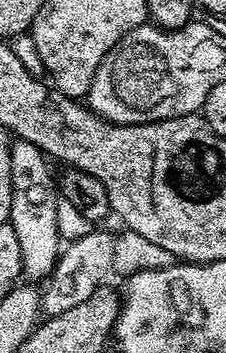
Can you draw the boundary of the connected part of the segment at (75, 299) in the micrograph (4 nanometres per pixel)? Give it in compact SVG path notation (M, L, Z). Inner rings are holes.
M91 229L83 237L72 240L57 256L53 273L44 284L41 294L41 310L46 316L52 317L59 313L67 313L67 309L75 309L91 293L95 293L106 282L105 279L113 271L115 257L115 238L105 231Z

